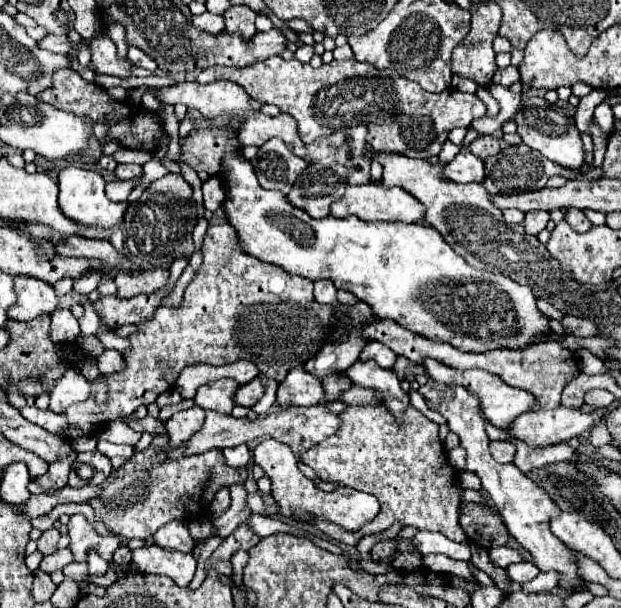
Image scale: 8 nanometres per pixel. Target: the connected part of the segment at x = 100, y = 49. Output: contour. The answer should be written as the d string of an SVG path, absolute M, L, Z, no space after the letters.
M99 34L89 42L91 62L95 66L95 74L119 76L119 78L133 78L133 64L127 58L119 58L115 44L109 36Z

